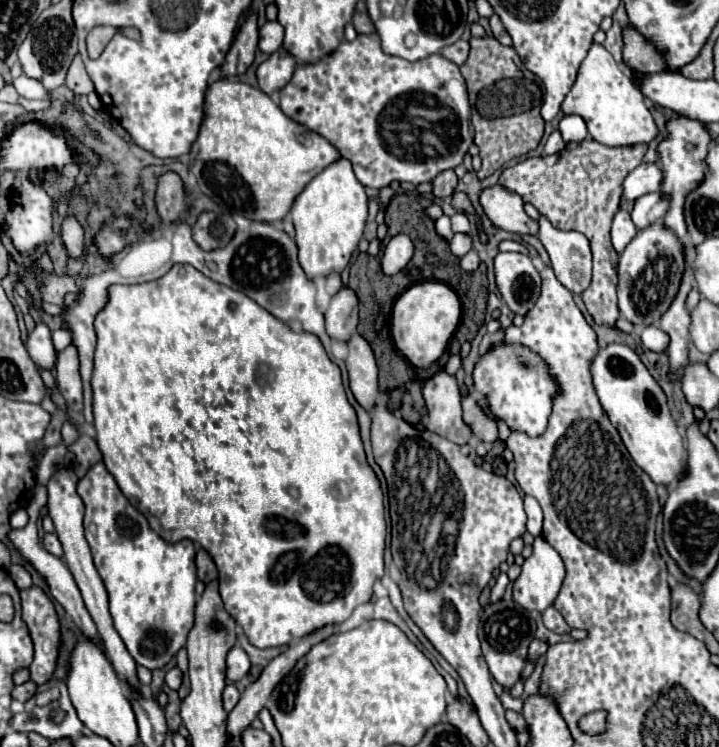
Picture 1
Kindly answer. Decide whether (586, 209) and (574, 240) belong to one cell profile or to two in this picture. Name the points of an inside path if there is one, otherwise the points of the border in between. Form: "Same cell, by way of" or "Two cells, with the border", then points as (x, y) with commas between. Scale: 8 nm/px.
Two cells, with the border (541, 216), (546, 217), (556, 229), (581, 231), (590, 240), (593, 255), (593, 275), (590, 286), (581, 295)

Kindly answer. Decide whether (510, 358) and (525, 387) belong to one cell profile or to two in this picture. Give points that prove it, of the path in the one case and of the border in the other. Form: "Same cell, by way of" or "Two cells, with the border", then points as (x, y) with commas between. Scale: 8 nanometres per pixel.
Same cell, by way of (518, 373)

